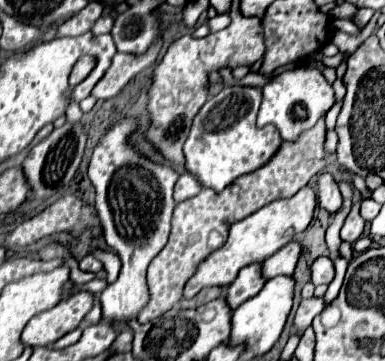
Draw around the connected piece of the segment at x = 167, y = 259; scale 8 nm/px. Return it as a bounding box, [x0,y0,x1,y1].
[137,115,329,324]

